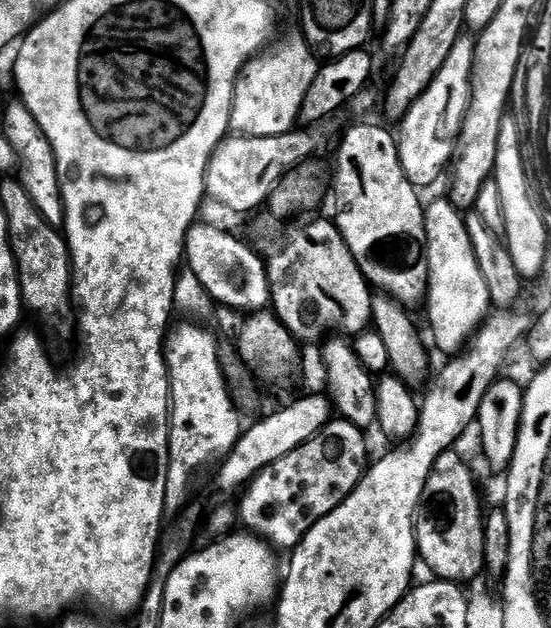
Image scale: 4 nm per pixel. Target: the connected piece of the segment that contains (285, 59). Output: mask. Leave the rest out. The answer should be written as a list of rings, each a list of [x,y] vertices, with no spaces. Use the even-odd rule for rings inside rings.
[[[302,29],[285,31],[283,39],[273,46],[252,58],[239,71],[231,105],[230,124],[230,129],[236,135],[249,138],[281,136],[296,129],[302,102],[320,72],[320,59],[307,43]]]

